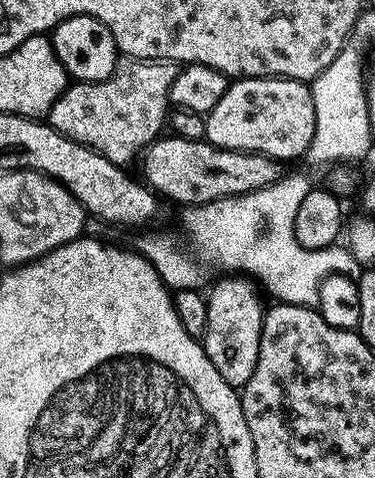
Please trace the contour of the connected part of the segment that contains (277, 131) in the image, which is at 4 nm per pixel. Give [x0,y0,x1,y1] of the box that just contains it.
[206,77,318,163]

